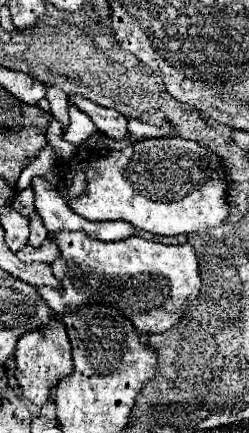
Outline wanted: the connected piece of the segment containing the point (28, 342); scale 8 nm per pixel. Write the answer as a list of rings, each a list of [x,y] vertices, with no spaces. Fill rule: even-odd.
[[[52,316],[52,324],[36,330],[26,332],[16,344],[16,364],[18,364],[18,384],[22,388],[22,396],[32,400],[34,404],[42,406],[50,398],[50,388],[58,384],[60,378],[72,372],[72,356],[70,356],[70,340],[66,336],[66,328],[60,318]]]

